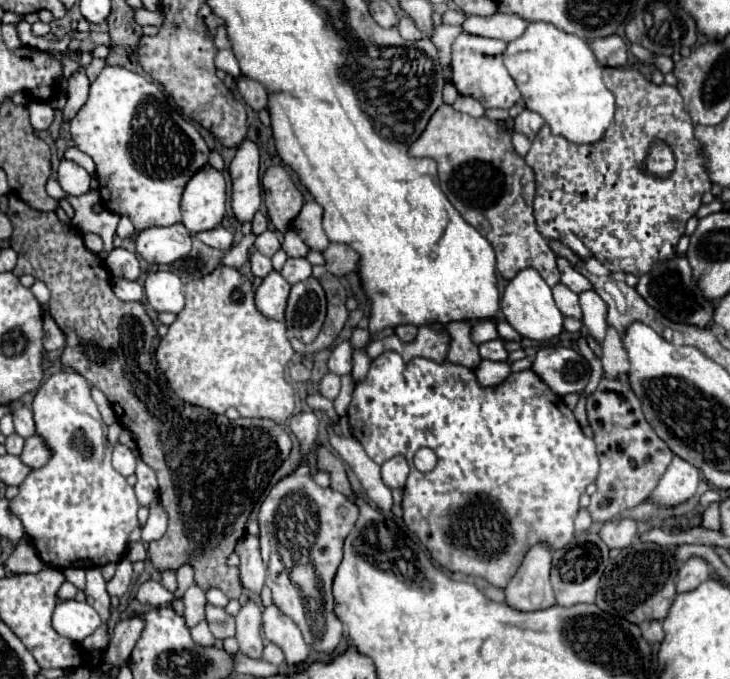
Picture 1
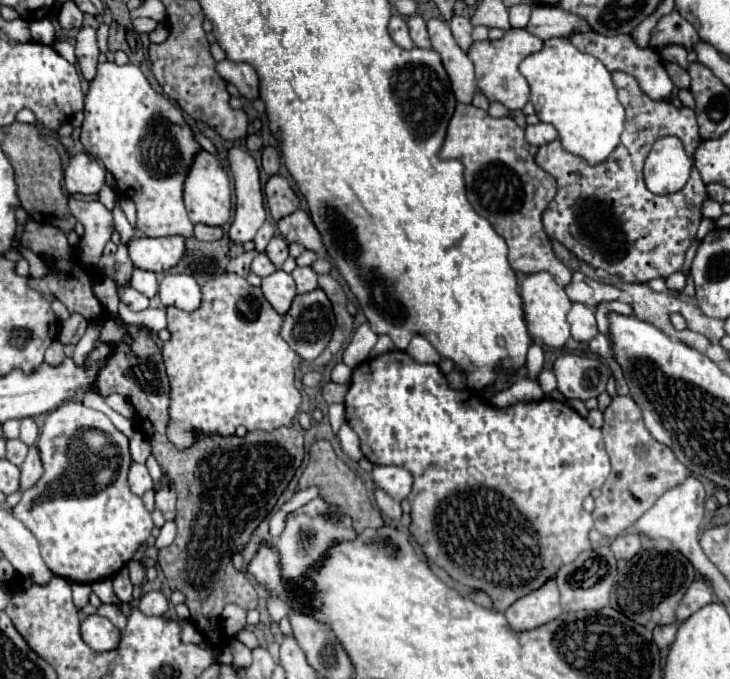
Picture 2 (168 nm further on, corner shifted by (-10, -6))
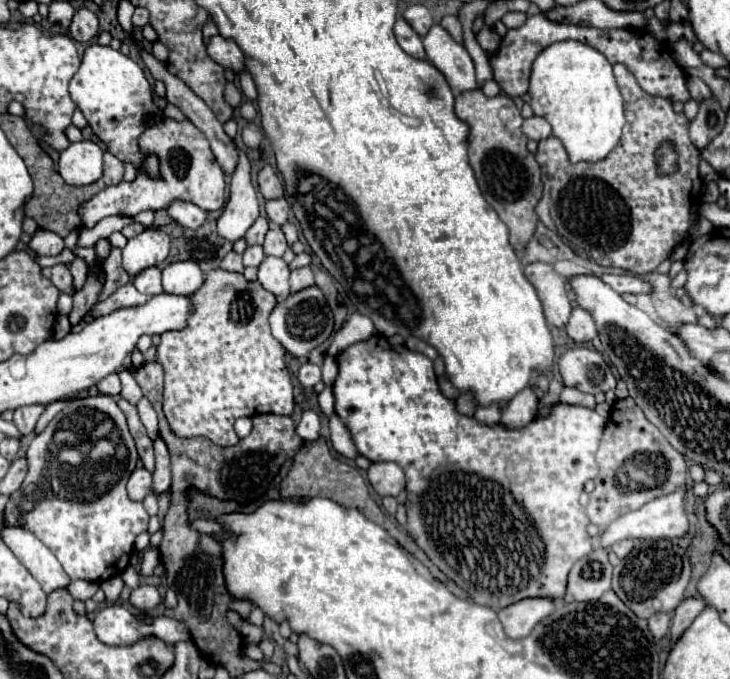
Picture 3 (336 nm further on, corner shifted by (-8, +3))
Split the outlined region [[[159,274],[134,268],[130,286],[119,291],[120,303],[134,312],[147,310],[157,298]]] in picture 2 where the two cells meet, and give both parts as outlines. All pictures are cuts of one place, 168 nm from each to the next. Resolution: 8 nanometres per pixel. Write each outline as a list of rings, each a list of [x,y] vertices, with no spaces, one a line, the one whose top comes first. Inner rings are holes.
[[[134,268],[130,286],[153,301],[158,295],[159,278],[159,274]]]
[[[131,286],[119,291],[119,295],[120,303],[125,304],[134,312],[147,310],[152,305],[152,300],[147,298],[147,295],[140,294],[138,290],[134,290]]]

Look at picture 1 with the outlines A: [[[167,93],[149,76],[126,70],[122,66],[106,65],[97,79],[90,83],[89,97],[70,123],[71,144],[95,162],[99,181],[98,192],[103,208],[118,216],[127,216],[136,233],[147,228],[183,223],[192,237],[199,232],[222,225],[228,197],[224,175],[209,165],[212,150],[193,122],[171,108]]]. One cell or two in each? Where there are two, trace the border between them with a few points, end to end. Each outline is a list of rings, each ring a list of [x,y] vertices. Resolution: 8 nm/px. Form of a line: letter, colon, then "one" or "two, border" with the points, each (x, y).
A: two, border (208, 165), (206, 164), (202, 167), (184, 185), (179, 207), (182, 222)

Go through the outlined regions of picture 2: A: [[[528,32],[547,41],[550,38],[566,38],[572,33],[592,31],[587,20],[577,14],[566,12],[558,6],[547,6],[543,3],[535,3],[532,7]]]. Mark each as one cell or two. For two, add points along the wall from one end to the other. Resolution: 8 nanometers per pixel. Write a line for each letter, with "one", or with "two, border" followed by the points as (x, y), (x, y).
A: one

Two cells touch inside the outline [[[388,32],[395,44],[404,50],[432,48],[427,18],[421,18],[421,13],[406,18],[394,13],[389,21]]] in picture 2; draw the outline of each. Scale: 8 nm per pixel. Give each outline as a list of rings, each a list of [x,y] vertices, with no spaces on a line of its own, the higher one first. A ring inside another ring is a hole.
[[[393,14],[388,25],[388,32],[395,44],[404,50],[412,50],[415,44],[409,35],[406,19],[398,14]]]
[[[418,13],[416,15],[408,16],[405,19],[407,27],[409,27],[409,35],[416,48],[432,48],[429,31],[427,29],[427,18],[421,18],[421,13]]]

